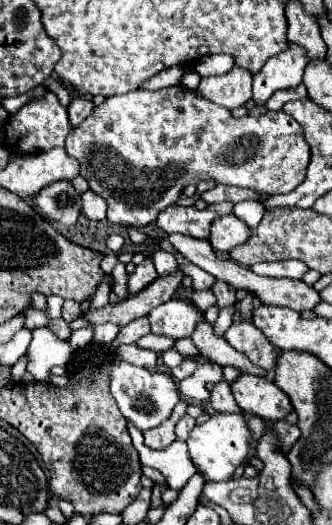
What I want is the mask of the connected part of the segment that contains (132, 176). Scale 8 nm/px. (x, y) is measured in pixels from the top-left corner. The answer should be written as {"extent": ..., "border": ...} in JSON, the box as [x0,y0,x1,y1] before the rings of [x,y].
{"extent":[66,85,310,227],"border":[[[174,85],[158,91],[138,89],[108,97],[102,105],[94,107],[88,119],[70,131],[66,151],[82,163],[80,175],[88,181],[90,189],[106,197],[108,221],[144,227],[156,221],[156,215],[164,207],[176,203],[186,185],[202,179],[216,179],[222,185],[246,187],[268,195],[290,193],[306,177],[310,147],[302,137],[302,127],[284,111],[266,111],[258,117],[246,115],[234,119],[228,109]]]}

